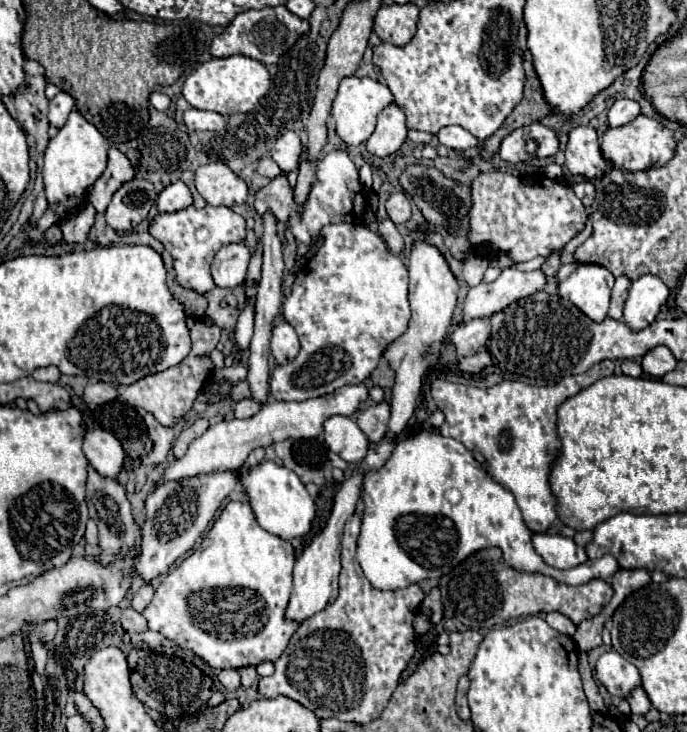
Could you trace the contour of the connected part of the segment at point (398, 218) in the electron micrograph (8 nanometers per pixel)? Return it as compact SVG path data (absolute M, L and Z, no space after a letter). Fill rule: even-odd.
M393 192L387 198L387 214L395 224L403 224L411 218L411 200L403 192Z

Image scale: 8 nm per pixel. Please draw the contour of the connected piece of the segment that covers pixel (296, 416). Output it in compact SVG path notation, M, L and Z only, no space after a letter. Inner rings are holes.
M365 382L353 384L353 386L343 386L331 394L303 400L303 402L275 402L269 400L255 416L245 418L245 420L221 420L213 426L207 428L207 432L197 438L187 454L181 460L175 460L161 480L179 480L185 476L195 476L195 474L205 474L205 472L215 472L215 470L239 470L247 454L259 446L267 448L275 442L283 442L289 438L315 438L323 432L323 424L327 418L341 414L341 416L351 416L353 412L359 410L359 406L369 398L369 386Z

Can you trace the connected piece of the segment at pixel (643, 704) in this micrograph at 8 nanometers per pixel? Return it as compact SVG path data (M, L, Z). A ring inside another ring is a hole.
M643 688L633 690L627 700L629 700L629 704L631 704L631 712L633 712L633 714L645 716L645 714L651 710L651 700L647 698L647 694L645 694Z

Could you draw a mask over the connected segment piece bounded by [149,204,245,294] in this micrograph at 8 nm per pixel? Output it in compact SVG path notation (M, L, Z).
M207 204L201 210L197 210L195 206L189 206L189 208L183 208L177 212L157 214L149 224L149 234L153 238L157 238L165 246L165 250L173 256L177 282L183 288L205 294L215 288L215 282L209 272L213 256L219 252L219 248L245 240L245 218L235 214L227 206L209 206Z

